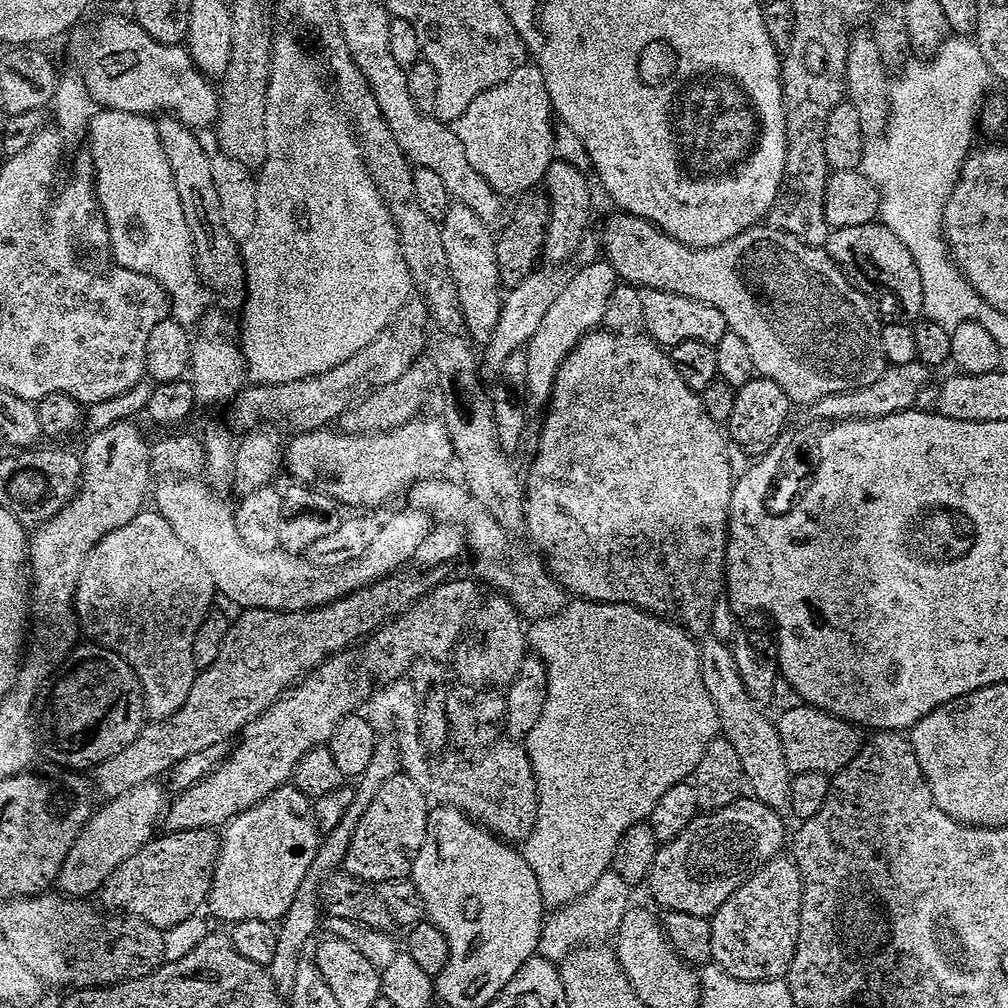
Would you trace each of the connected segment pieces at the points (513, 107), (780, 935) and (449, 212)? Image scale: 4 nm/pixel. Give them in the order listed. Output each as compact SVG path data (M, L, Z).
M532 62L514 70L514 74L506 78L506 82L478 94L478 98L470 102L470 110L466 110L462 118L454 121L454 127L466 150L466 158L470 158L470 166L474 166L474 170L478 170L478 174L482 174L482 178L486 178L486 182L490 182L490 186L494 186L494 190L505 197L516 198L543 185L552 161L556 159L555 138L558 124L554 119L550 90L546 86L542 70Z
M777 858L751 876L720 907L712 921L712 960L746 982L784 980L798 950L804 879L795 859Z
M459 202L449 203L440 220L442 247L450 261L450 274L456 283L460 305L466 318L468 333L477 345L487 346L504 309L504 296L498 274L498 250L493 229L470 206Z

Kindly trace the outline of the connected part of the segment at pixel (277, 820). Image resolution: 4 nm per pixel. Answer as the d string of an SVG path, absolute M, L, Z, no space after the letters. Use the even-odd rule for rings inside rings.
M293 784L279 788L225 825L208 910L229 924L281 921L289 912L302 881L313 871L321 841L313 801Z

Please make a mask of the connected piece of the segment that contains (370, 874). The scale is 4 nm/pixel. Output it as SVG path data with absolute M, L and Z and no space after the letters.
M406 774L390 778L382 786L373 805L366 810L365 817L354 834L343 871L376 886L387 880L411 877L412 863L422 850L422 842L426 842L429 811L430 803L424 797L418 781L411 780Z

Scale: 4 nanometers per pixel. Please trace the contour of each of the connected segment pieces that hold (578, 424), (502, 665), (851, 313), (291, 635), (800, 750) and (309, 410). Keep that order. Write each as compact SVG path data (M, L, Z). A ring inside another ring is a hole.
M609 330L590 332L582 338L570 358L566 358L543 417L544 429L540 432L540 449L536 452L536 461L533 462L532 469L526 472L527 535L546 557L548 571L573 597L594 600L598 604L630 604L633 608L641 608L643 612L679 622L693 633L709 631L713 627L717 603L726 588L728 519L734 487L732 456L728 453L730 440L725 429L716 424L714 418L710 418L710 414L706 412L703 399L686 384L671 355L651 336L636 335L640 334Z
M496 594L493 597L488 605L483 605L485 608L484 617L480 620L480 632L461 639L454 652L459 679L476 690L492 690L511 684L530 652L530 636L516 607L505 600L503 595Z
M627 214L616 215L620 216L614 217L609 224L608 234L604 244L602 240L602 246L603 249L605 246L608 250L606 260L607 263L612 265L612 269L616 271L617 277L623 283L635 284L641 290L649 288L650 290L662 290L670 294L682 294L686 298L694 298L698 302L706 302L710 306L722 310L729 329L742 334L743 340L750 346L750 355L754 357L754 366L757 373L765 380L778 382L778 386L782 386L782 390L786 390L786 394L792 399L793 405L805 404L805 406L811 406L817 404L822 398L830 398L839 392L853 392L854 390L862 390L866 386L874 386L874 382L878 382L878 378L882 378L882 374L888 372L890 365L886 358L886 350L882 350L884 324L880 313L877 312L875 304L852 285L844 272L834 262L832 255L824 248L810 246L806 242L802 242L794 234L784 232L775 226L747 228L742 234L735 236L731 242L717 248L691 248L689 244L683 244L672 236L666 235L661 228L656 227L650 220L642 220L638 216Z
M429 568L427 570L415 570L416 572L408 572L409 570L401 571L399 574L393 574L388 576L384 580L379 580L377 584L371 584L368 588L359 588L357 592L352 593L350 596L343 596L340 600L334 601L333 604L326 604L322 608L310 608L307 612L275 612L274 610L262 610L261 608L249 608L239 613L240 617L234 620L234 623L229 627L228 637L226 642L222 646L222 654L218 654L218 662L214 662L214 666L203 669L197 675L196 684L193 689L190 690L189 700L182 706L179 713L177 713L172 719L167 719L163 722L152 722L147 726L140 729L138 738L134 742L130 742L130 746L126 746L126 750L122 750L118 754L114 754L114 758L110 758L106 762L96 765L94 769L94 784L100 792L104 795L104 798L115 798L126 794L130 790L134 790L142 784L149 784L151 782L159 781L159 776L167 777L171 773L172 768L178 762L182 762L182 758L190 758L190 754L198 754L198 750L210 750L210 746L218 746L219 744L228 744L231 741L231 736L239 737L243 733L244 729L248 727L248 723L251 720L257 720L259 716L266 710L270 710L270 706L274 706L280 701L281 696L285 692L296 687L309 672L316 671L321 664L326 660L332 659L333 656L337 656L339 652L347 652L353 646L359 645L361 641L372 635L373 632L384 627L390 620L395 620L397 616L408 611L413 604L416 604L424 596L429 596L435 588L440 587L449 579L450 572L448 568Z
M799 706L784 712L778 718L782 748L785 751L786 762L792 774L826 774L832 776L840 772L854 758L858 758L860 749L866 743L866 736L857 725L849 720L831 716L820 708Z
M409 298L396 311L396 317L389 322L386 330L382 330L382 334L378 334L370 346L362 346L354 358L346 358L342 366L334 366L334 370L326 370L298 382L245 387L231 401L231 427L251 430L269 422L278 422L278 419L281 425L293 424L300 432L316 432L320 428L335 425L342 414L358 406L370 394L382 390L382 386L391 386L397 378L406 374L406 370L410 370L410 366L421 363L428 346L431 323L428 304L422 298Z

